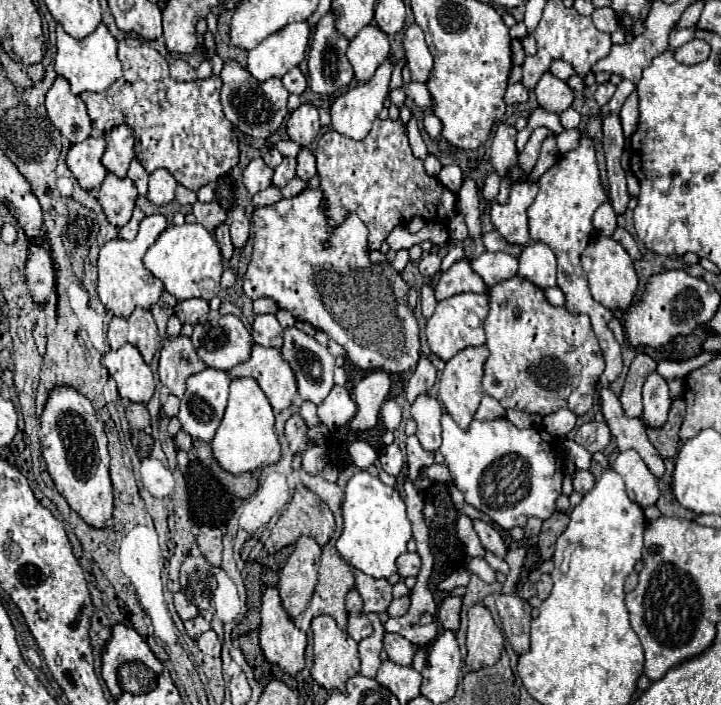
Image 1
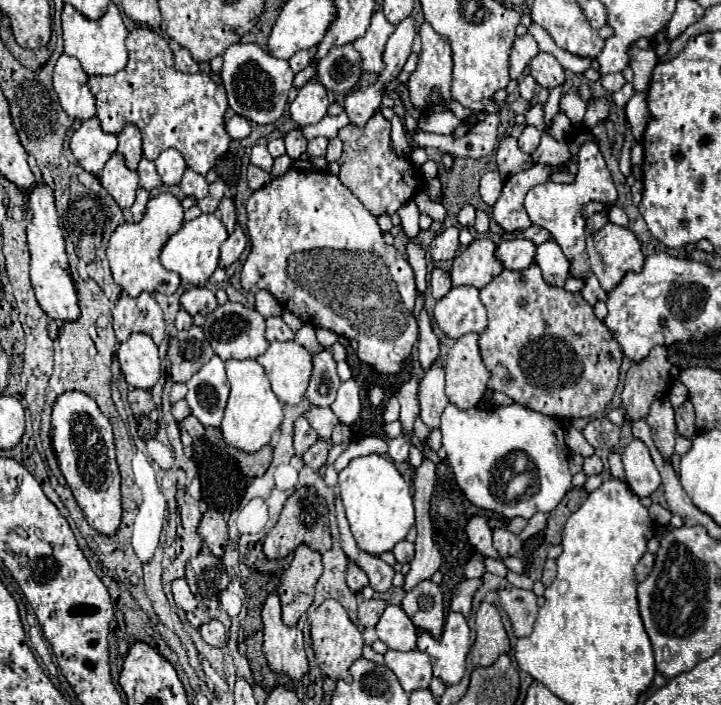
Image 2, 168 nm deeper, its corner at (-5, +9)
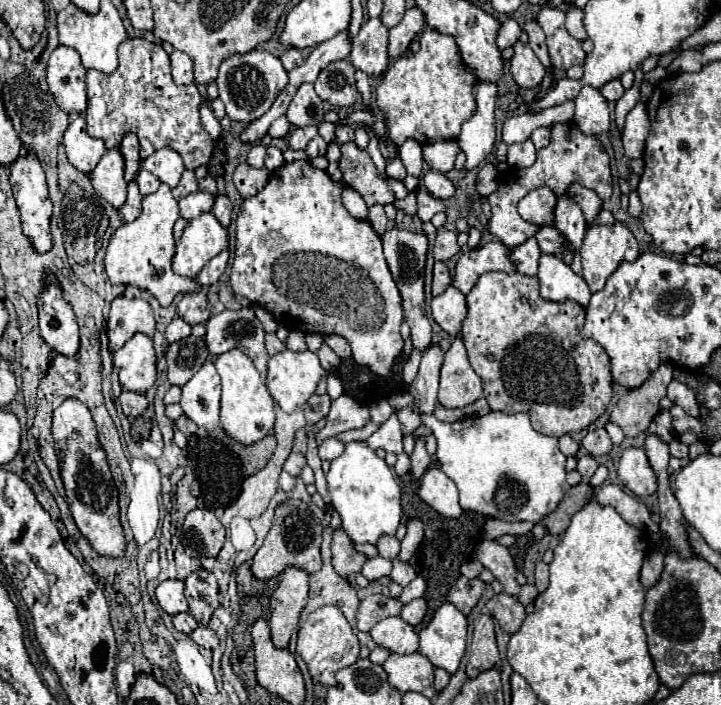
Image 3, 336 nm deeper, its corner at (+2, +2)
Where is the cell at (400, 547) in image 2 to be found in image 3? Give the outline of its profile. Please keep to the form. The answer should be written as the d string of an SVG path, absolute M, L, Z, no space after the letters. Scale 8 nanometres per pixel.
M385 536L385 538L381 538L381 542L377 542L377 550L383 558L395 560L399 556L399 540L395 536L393 538Z

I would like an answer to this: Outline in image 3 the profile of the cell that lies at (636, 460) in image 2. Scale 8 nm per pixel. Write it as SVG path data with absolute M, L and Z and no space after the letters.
M627 448L621 454L617 476L635 496L649 496L657 488L653 468L649 466L643 448Z

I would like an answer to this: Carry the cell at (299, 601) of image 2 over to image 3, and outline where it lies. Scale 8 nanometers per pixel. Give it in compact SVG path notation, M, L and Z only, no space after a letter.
M287 566L269 604L269 628L273 644L277 648L287 648L289 638L297 628L299 614L307 604L307 590L309 574L299 566Z

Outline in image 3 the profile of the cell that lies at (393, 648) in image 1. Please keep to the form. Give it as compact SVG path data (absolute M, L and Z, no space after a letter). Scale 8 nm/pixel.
M389 616L371 628L371 638L377 646L387 648L393 654L417 652L417 632L413 626L403 622L399 616Z

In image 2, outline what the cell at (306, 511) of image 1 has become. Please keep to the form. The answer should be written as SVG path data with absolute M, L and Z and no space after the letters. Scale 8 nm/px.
M310 487L296 489L282 509L282 515L278 523L272 527L272 531L266 535L264 541L264 555L268 559L282 559L288 553L292 553L298 545L308 545L316 553L324 553L332 547L330 529L328 529L328 507L326 501Z

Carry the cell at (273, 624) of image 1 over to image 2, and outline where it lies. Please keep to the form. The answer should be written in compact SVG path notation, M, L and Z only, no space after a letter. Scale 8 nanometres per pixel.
M268 595L262 609L264 623L264 655L268 667L278 675L288 675L300 681L308 673L308 659L304 655L302 631L282 623L278 595Z

